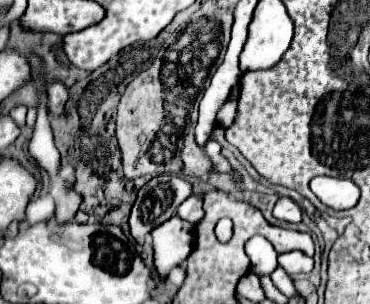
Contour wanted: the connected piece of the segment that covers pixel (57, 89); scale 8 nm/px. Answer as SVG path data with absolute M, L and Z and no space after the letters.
M52 82L48 86L48 100L50 100L50 112L56 116L60 110L64 110L64 104L68 100L68 88L62 82Z

